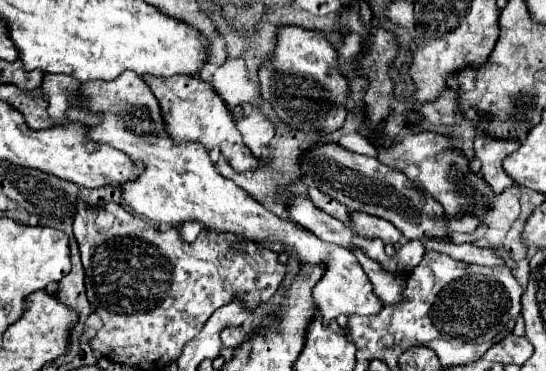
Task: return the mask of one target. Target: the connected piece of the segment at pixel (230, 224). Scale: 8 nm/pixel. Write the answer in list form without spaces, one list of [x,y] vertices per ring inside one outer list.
[[[125,71],[113,81],[89,81],[79,83],[67,75],[47,75],[43,79],[43,93],[49,103],[49,115],[57,123],[65,123],[65,111],[69,99],[77,97],[91,113],[103,113],[103,121],[97,127],[89,127],[89,135],[97,143],[109,143],[115,149],[127,153],[131,159],[145,163],[145,171],[139,179],[121,185],[125,203],[135,213],[151,219],[153,223],[185,223],[199,221],[209,231],[233,233],[243,239],[275,239],[287,245],[301,263],[325,265],[325,275],[313,289],[313,299],[319,305],[323,325],[329,325],[339,315],[375,315],[383,307],[383,301],[373,293],[371,281],[363,273],[353,251],[325,243],[309,231],[279,219],[259,201],[247,195],[231,179],[221,177],[203,145],[183,143],[175,145],[165,133],[159,103],[141,77]]]

